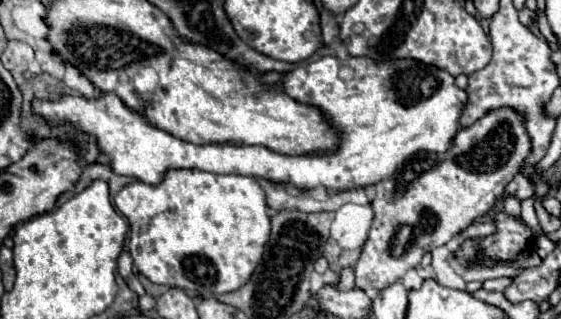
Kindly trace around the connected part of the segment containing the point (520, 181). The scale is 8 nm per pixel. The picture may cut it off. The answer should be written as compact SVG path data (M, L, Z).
M519 172L511 182L509 186L505 188L505 194L513 194L517 196L519 200L525 200L525 198L531 198L533 196L533 190L535 190L535 184L529 176L525 176L523 172Z

